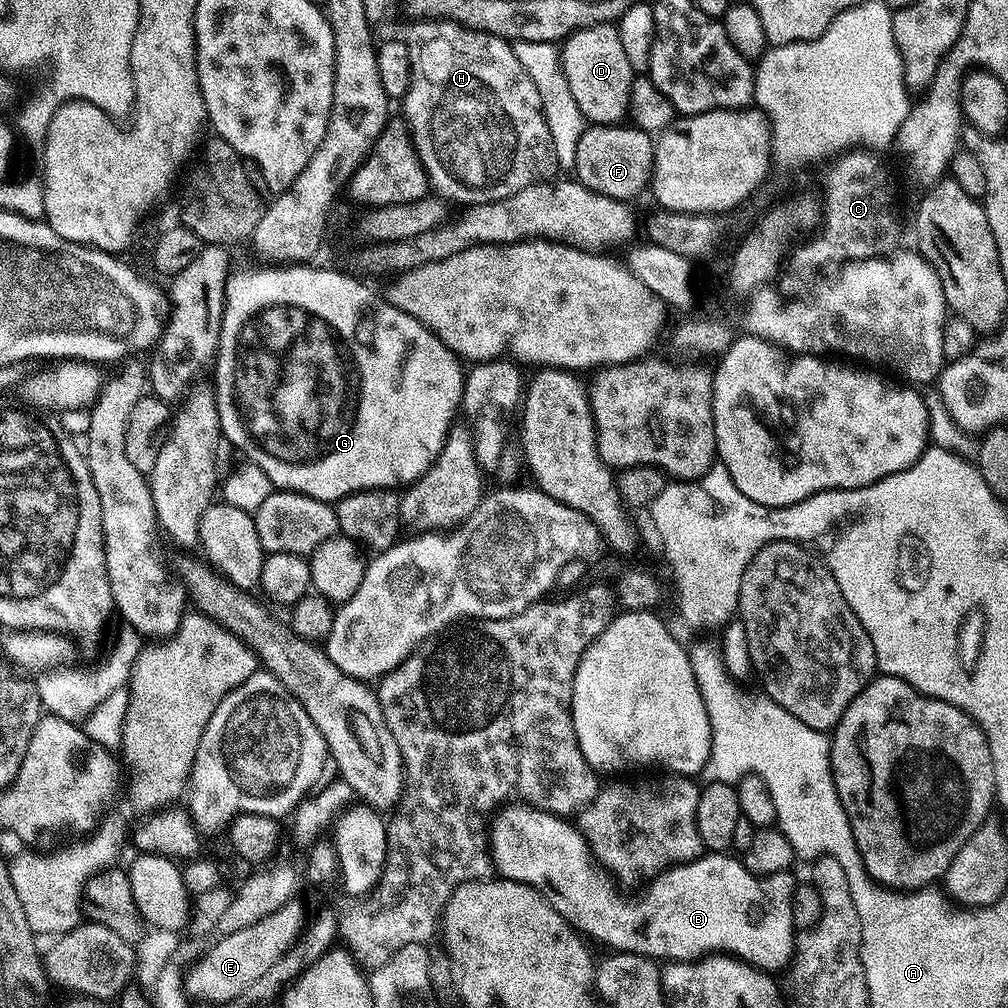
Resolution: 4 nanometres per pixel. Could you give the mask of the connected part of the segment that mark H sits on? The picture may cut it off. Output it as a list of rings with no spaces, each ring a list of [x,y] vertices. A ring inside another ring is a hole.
[[[422,20],[413,23],[411,27],[412,29],[406,33],[406,39],[412,63],[412,81],[408,87],[408,93],[404,95],[402,101],[402,107],[404,107],[402,119],[408,125],[408,132],[412,135],[412,146],[420,160],[420,165],[424,167],[424,172],[428,175],[431,191],[437,197],[443,198],[453,205],[456,203],[460,204],[459,206],[471,206],[501,200],[510,194],[518,194],[518,190],[526,190],[526,186],[531,184],[551,181],[557,175],[558,163],[547,120],[544,117],[543,103],[540,101],[534,82],[522,68],[522,63],[518,62],[518,58],[514,56],[511,43],[494,34],[475,32],[460,24],[451,24],[449,20]]]

